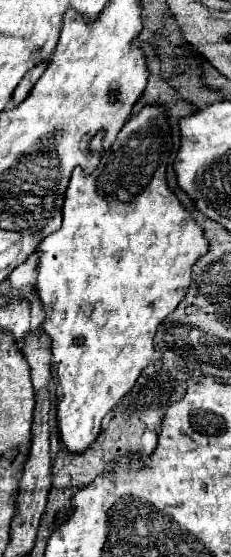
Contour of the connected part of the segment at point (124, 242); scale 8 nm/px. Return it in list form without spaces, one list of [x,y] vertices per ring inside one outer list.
[[[145,104],[137,114],[133,114],[127,124],[123,126],[123,132],[117,136],[117,142],[111,146],[109,152],[103,150],[103,132],[99,132],[93,140],[91,140],[91,152],[99,154],[99,166],[91,172],[85,174],[79,166],[73,170],[71,182],[67,186],[65,192],[65,202],[63,202],[63,224],[57,232],[49,234],[47,238],[43,238],[43,242],[39,244],[39,250],[43,250],[41,260],[39,260],[39,276],[37,276],[37,294],[43,302],[43,310],[45,310],[45,322],[43,322],[43,330],[49,334],[51,338],[51,376],[57,384],[57,420],[59,420],[59,430],[61,430],[61,440],[63,444],[71,450],[71,452],[83,452],[97,436],[101,430],[101,420],[111,412],[111,408],[133,388],[135,380],[139,378],[141,370],[159,360],[161,354],[155,352],[153,348],[153,336],[159,328],[159,324],[163,322],[163,318],[167,314],[171,314],[179,302],[185,298],[189,284],[191,284],[191,272],[193,266],[197,264],[197,260],[201,256],[205,256],[209,252],[209,240],[205,238],[205,230],[203,226],[199,226],[191,214],[185,210],[185,206],[179,202],[179,198],[171,192],[171,188],[167,186],[167,164],[169,164],[169,144],[171,142],[171,126],[169,126],[169,114],[161,104]]]

